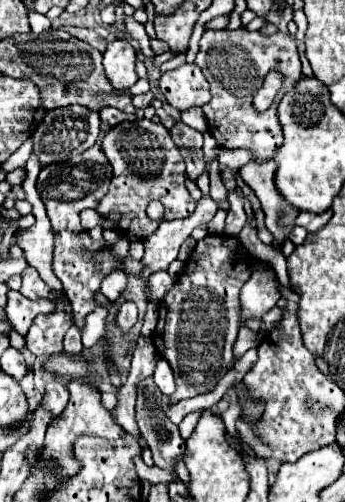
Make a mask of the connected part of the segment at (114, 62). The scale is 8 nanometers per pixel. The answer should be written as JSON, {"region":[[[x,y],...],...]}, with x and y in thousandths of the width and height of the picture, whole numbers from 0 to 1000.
{"region":[[[330,80],[301,104],[301,135],[319,167],[342,179],[365,179],[394,167],[394,100],[371,80]]]}

